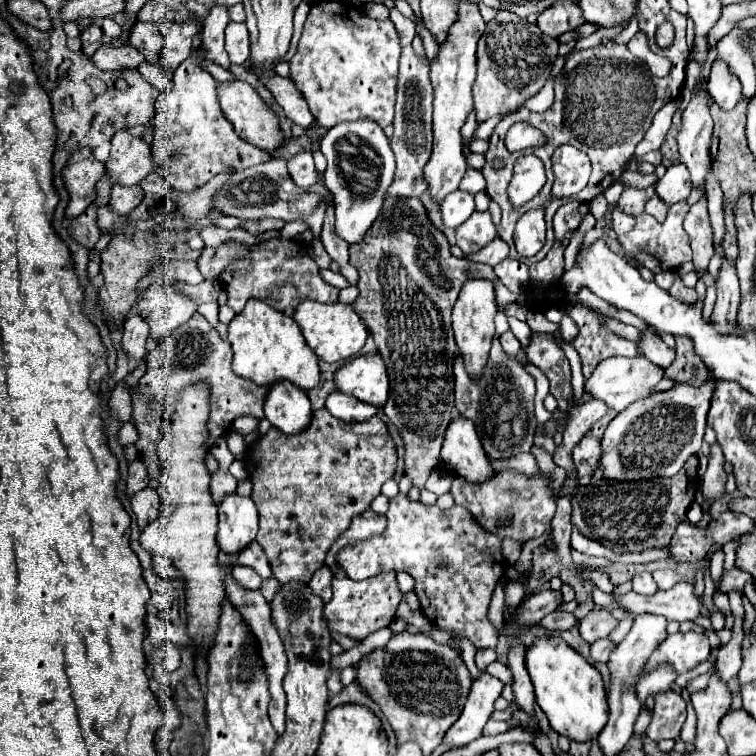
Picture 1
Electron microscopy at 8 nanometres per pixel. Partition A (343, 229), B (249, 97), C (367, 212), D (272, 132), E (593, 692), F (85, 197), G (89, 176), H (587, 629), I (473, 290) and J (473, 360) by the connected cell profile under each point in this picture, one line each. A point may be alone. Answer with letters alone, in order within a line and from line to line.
A C
B D
E
F G
H
I J

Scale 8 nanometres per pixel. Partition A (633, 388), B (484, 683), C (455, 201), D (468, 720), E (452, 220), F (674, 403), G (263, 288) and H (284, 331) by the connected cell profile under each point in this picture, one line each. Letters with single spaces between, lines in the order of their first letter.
A
B D
C E
F
G
H

